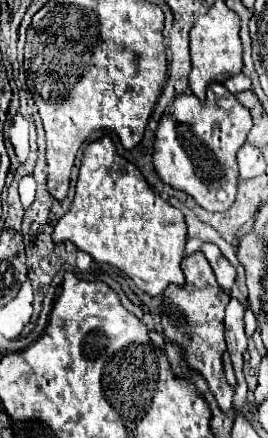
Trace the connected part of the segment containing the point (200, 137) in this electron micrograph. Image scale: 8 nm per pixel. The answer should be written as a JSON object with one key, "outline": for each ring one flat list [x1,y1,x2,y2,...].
{"outline":[[213,83,207,89,207,99,199,101,193,93,183,93,173,99,159,121,155,133,153,165,157,175,205,207,207,211,227,211,235,201,239,171,235,155,251,131,251,115,225,85]]}

